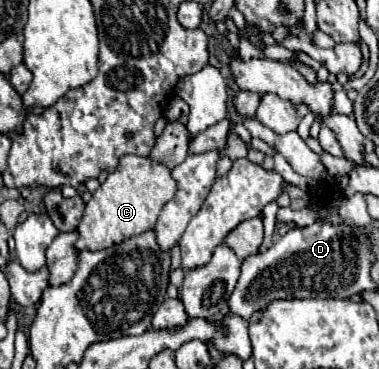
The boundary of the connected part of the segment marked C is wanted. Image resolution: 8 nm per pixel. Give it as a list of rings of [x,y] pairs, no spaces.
[[[125,154],[119,160],[115,172],[93,192],[91,200],[85,206],[83,220],[77,228],[79,240],[75,242],[77,250],[103,250],[113,244],[119,244],[131,236],[139,236],[151,230],[157,222],[157,216],[167,200],[173,198],[177,186],[171,178],[171,170],[161,162],[151,160],[149,156]]]

